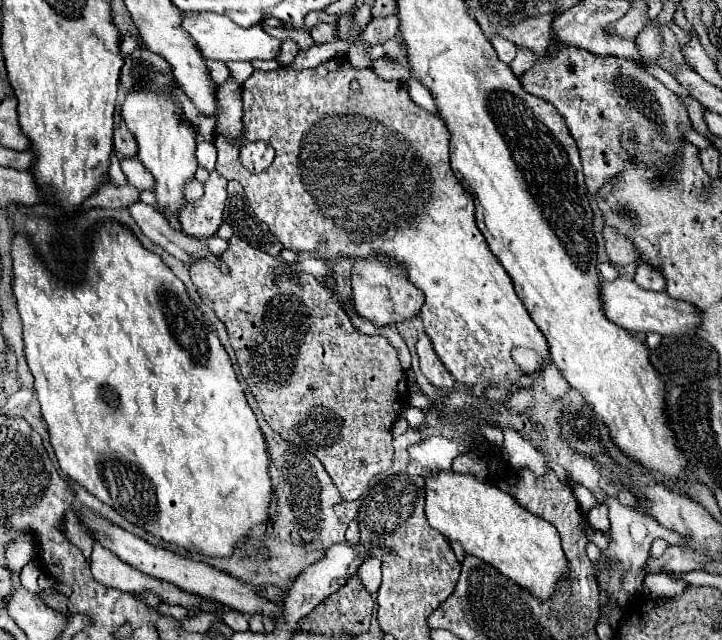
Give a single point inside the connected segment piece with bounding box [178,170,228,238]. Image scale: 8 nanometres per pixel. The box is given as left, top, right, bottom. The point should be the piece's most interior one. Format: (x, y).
(201, 220)

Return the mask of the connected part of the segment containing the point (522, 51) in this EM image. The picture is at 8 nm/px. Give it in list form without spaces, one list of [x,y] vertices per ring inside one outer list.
[[[518,48],[518,54],[516,54],[516,58],[510,62],[510,68],[512,68],[512,72],[514,72],[516,76],[522,76],[522,74],[524,74],[526,70],[530,70],[536,62],[538,62],[538,58],[536,58],[534,52],[530,52],[528,48]]]

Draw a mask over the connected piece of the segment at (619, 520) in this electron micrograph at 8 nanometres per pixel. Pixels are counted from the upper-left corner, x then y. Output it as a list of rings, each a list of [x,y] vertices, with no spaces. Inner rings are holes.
[[[604,496],[604,502],[610,506],[610,534],[608,534],[608,546],[606,552],[600,552],[598,562],[594,564],[594,576],[598,580],[598,586],[602,590],[610,592],[610,598],[614,598],[620,606],[626,606],[634,598],[642,594],[642,580],[644,580],[644,564],[648,558],[648,550],[654,538],[664,538],[672,546],[680,546],[680,538],[672,534],[670,530],[664,530],[658,522],[652,518],[636,512],[630,506],[624,506],[618,498]]]

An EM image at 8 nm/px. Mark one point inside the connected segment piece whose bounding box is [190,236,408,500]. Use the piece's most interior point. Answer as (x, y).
(325, 387)

